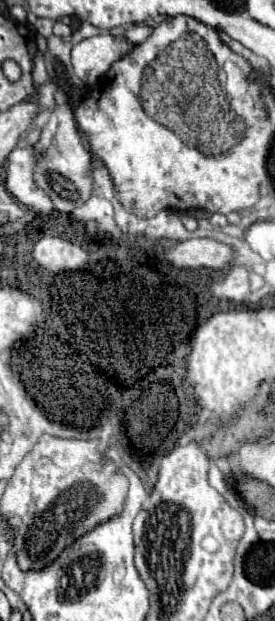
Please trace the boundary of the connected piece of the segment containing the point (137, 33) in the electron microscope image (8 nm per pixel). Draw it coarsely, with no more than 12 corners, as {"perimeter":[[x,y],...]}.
{"perimeter":[[137,24],[126,30],[125,38],[133,44],[147,39],[151,27]]}

